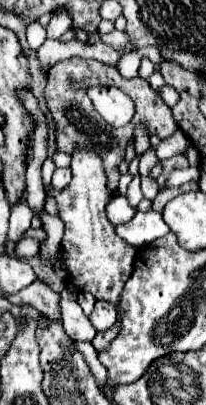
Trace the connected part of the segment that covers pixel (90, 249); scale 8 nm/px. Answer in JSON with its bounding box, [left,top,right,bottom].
[49,149,135,305]

